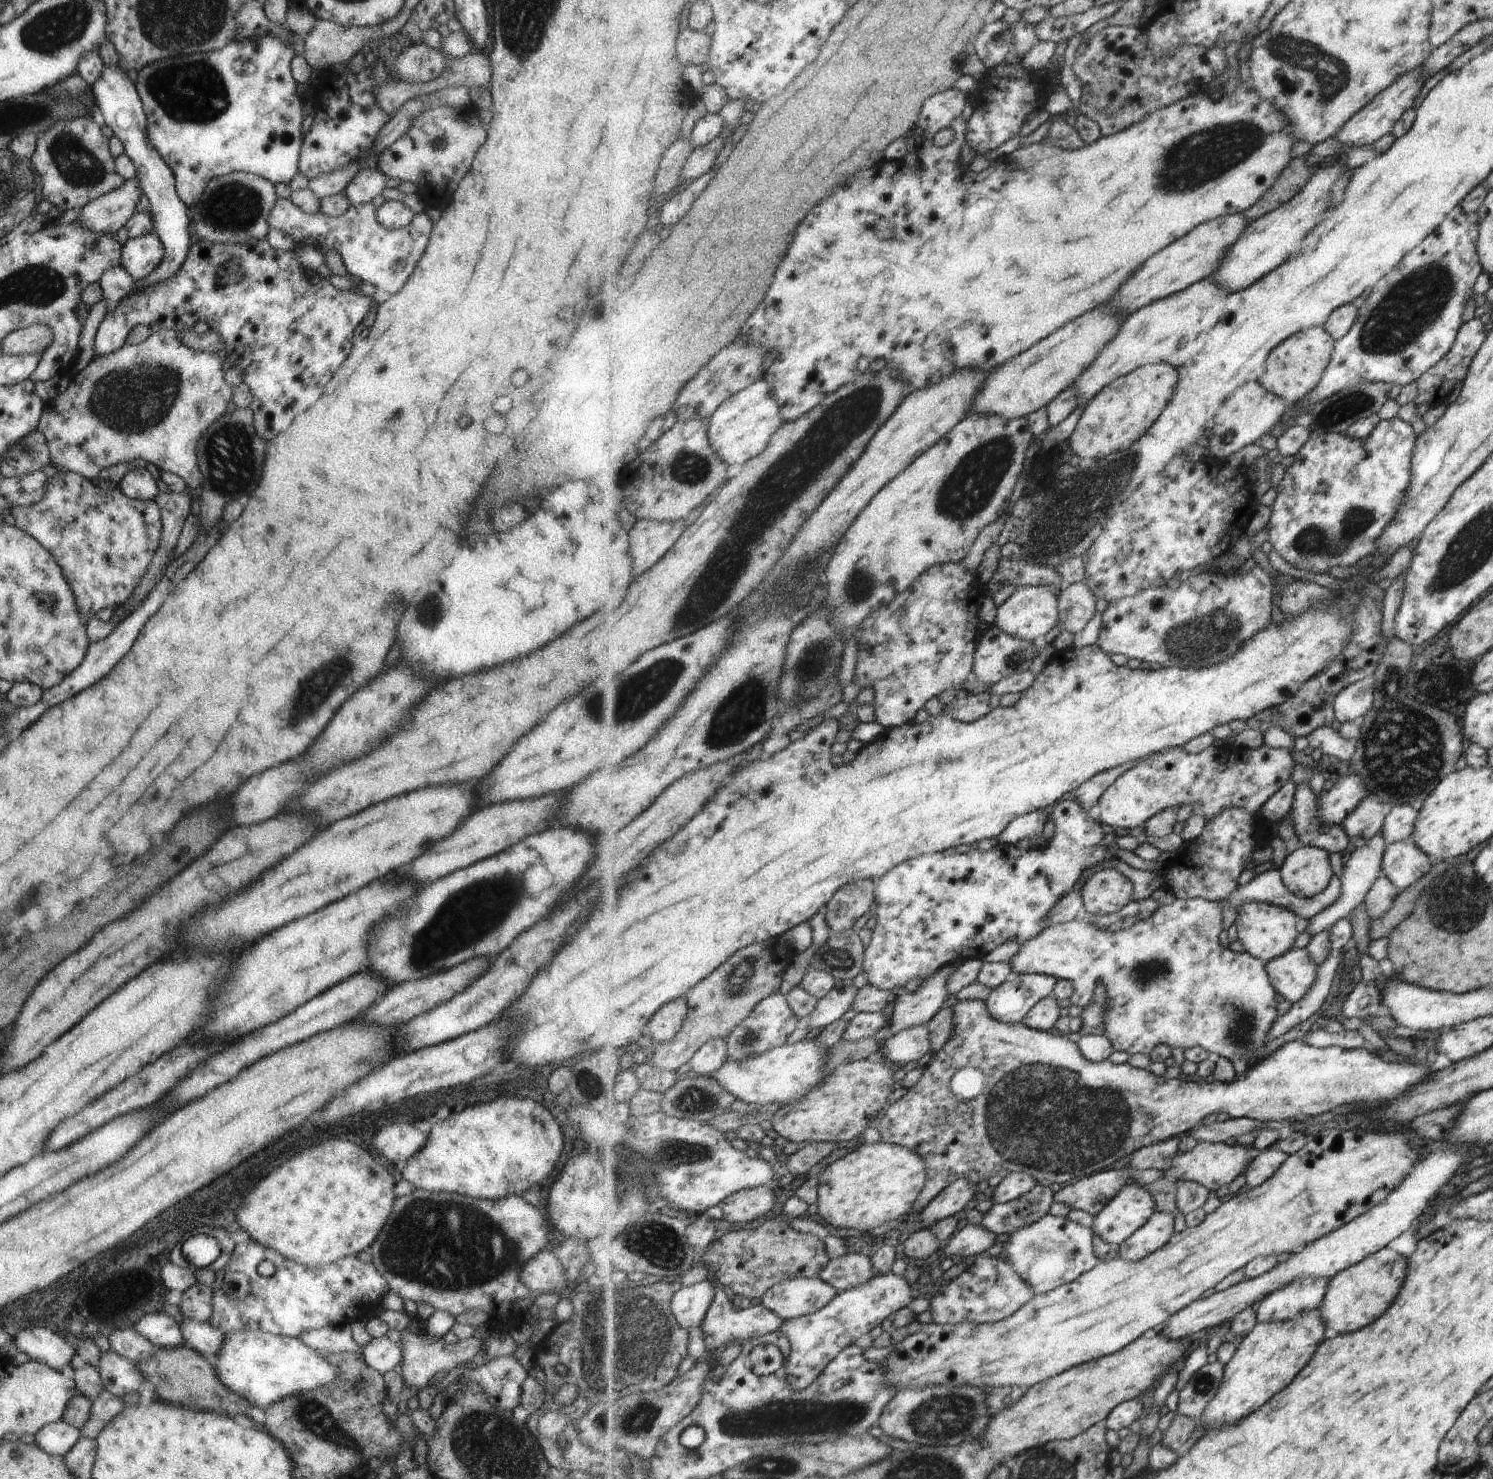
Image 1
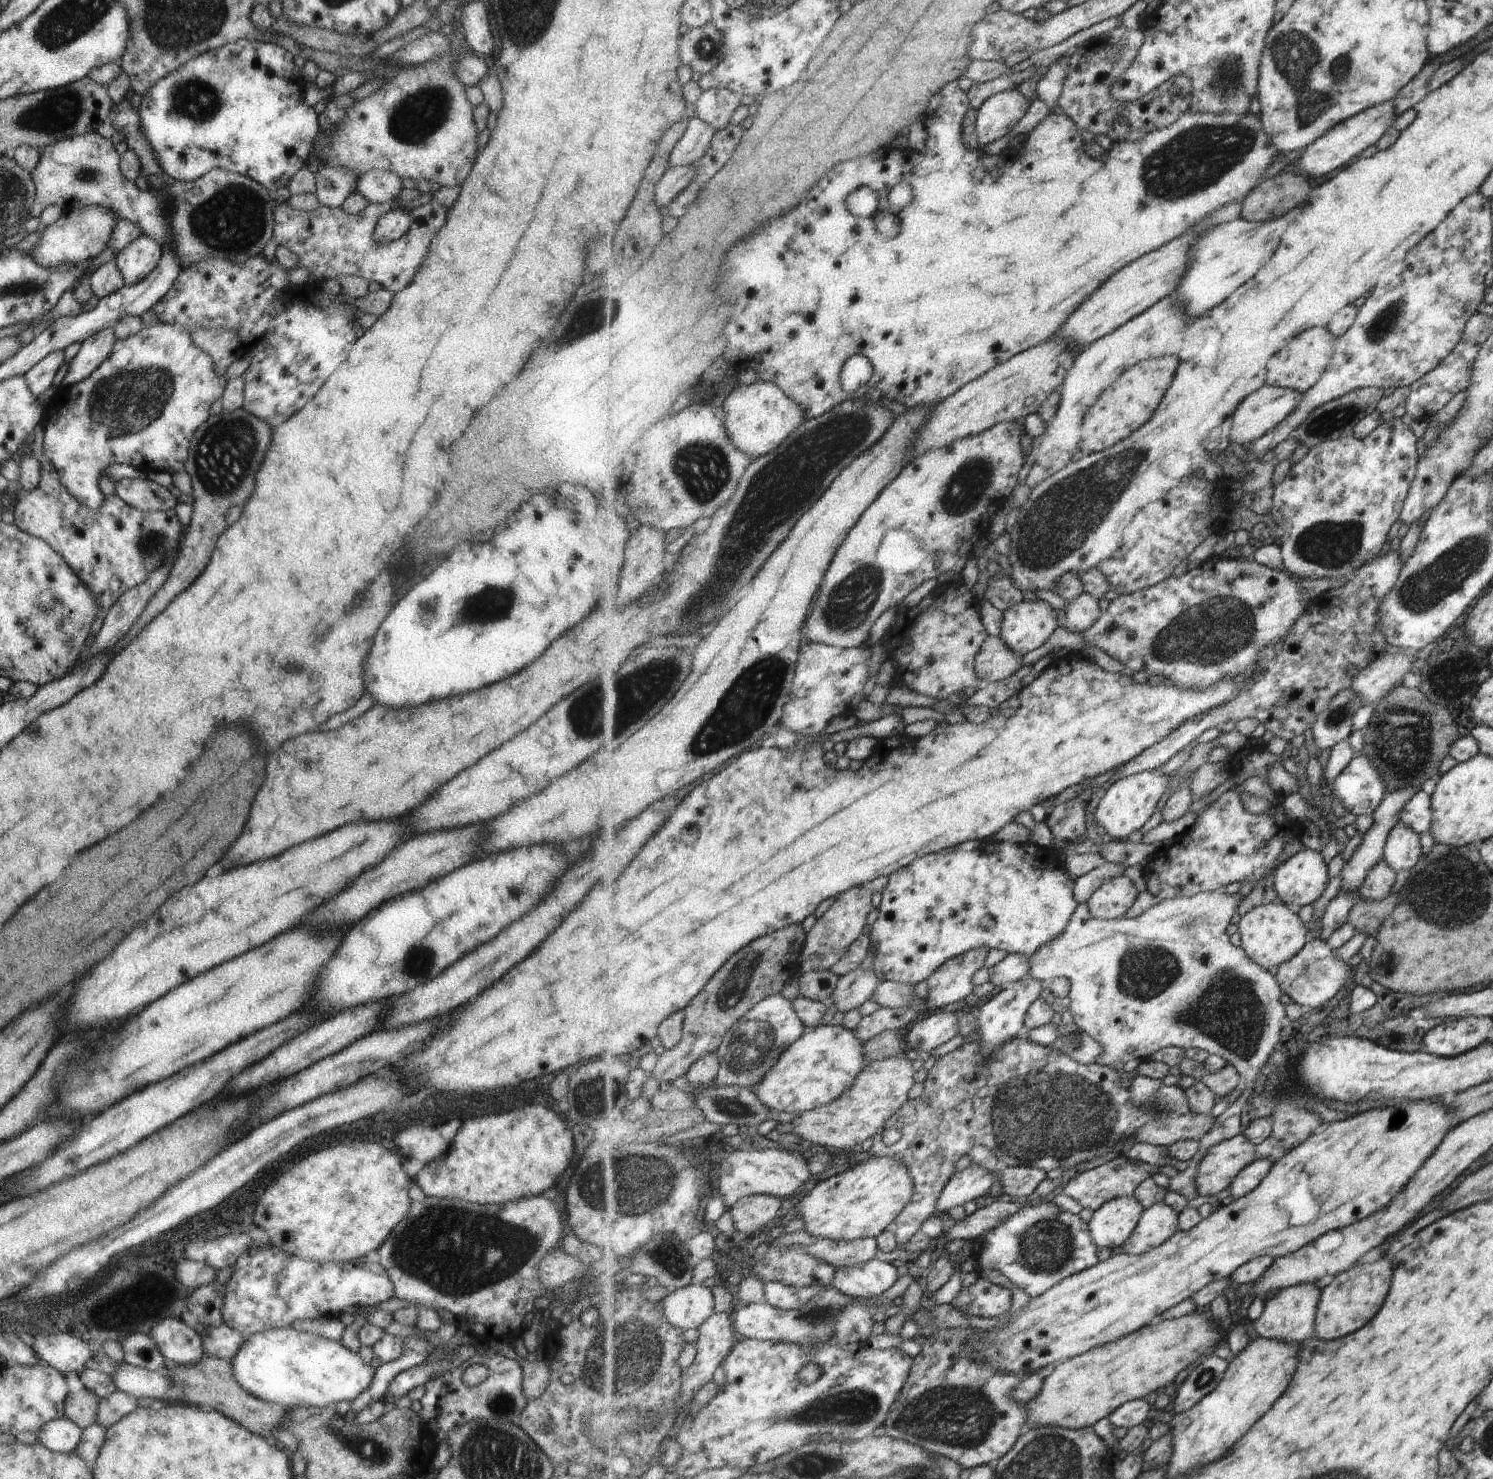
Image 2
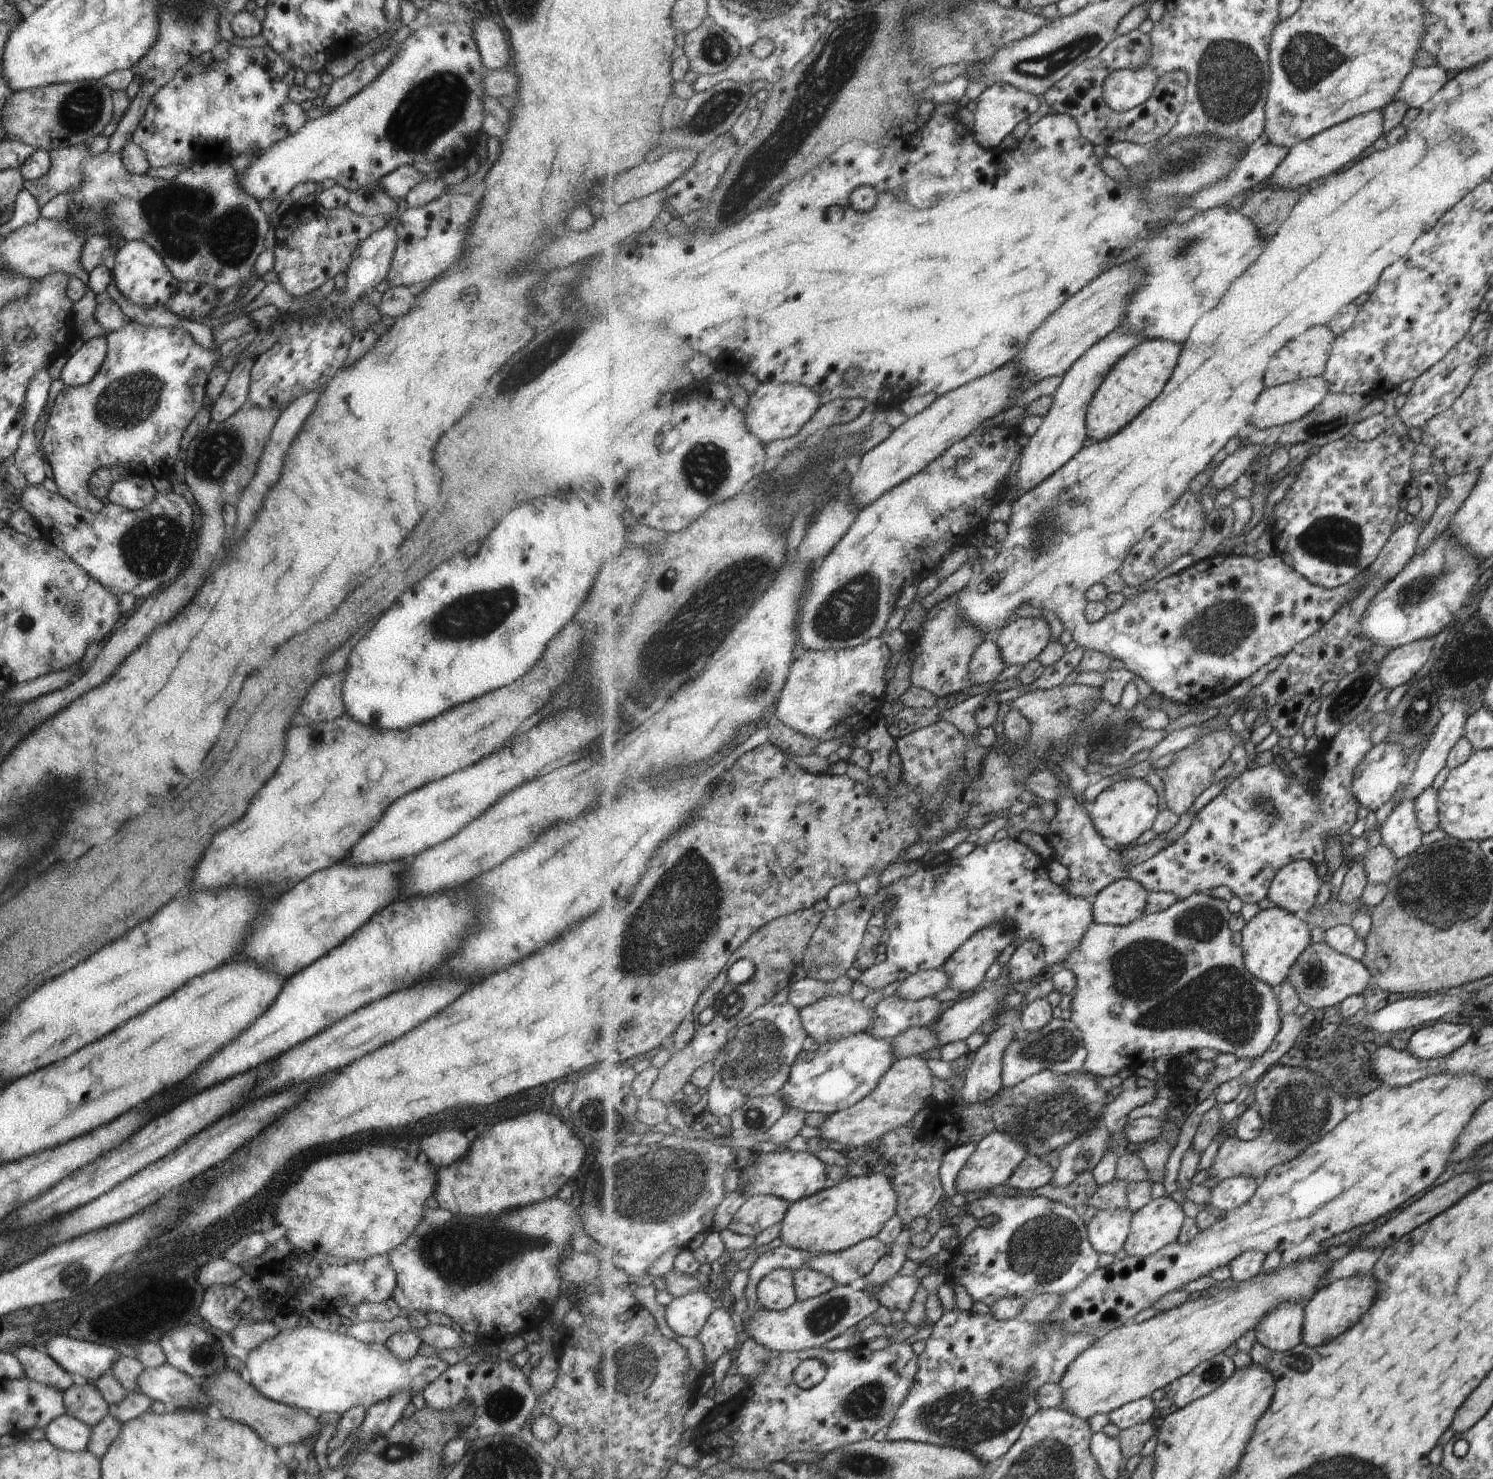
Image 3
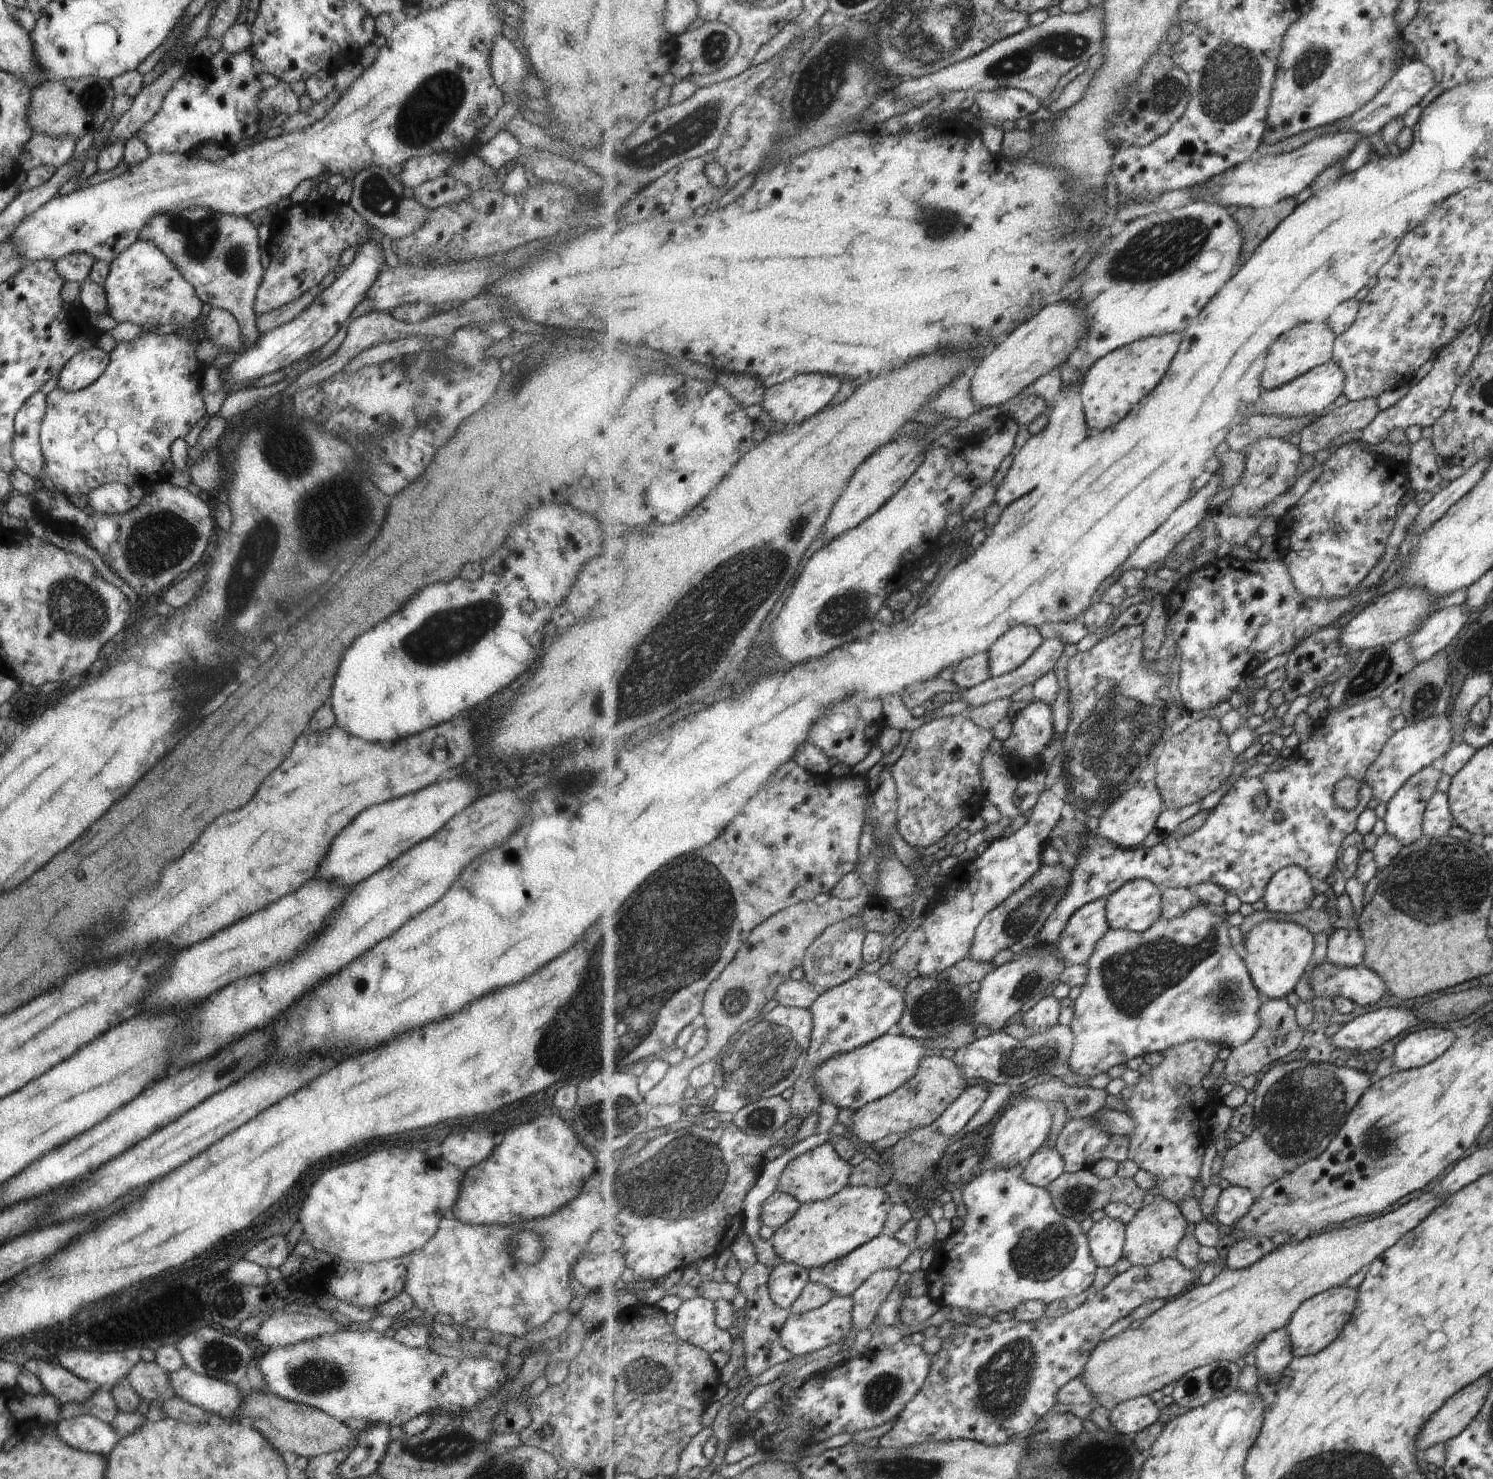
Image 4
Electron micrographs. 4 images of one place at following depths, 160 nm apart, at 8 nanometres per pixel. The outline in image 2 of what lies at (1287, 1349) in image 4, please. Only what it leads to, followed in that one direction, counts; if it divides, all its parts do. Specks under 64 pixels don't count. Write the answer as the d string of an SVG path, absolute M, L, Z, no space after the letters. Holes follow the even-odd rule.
M1303 1283L1279 1291L1266 1300L1260 1317L1255 1320L1255 1334L1259 1337L1303 1344L1316 1332L1316 1314L1322 1289L1315 1283Z

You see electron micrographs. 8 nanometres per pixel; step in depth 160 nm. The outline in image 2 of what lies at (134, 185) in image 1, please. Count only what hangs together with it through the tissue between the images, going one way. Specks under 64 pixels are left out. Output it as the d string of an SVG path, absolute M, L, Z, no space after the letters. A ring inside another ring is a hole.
M89 205L62 212L55 222L41 226L44 229L43 233L29 254L42 267L55 266L59 263L77 264L82 260L92 259L106 247L106 242L116 222L114 214L102 206Z

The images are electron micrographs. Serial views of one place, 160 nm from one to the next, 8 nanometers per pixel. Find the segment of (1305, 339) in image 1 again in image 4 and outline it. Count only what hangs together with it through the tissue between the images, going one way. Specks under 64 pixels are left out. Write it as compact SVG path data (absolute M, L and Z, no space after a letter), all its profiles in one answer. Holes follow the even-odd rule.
M1309 322L1309 324L1293 328L1285 336L1281 336L1279 342L1273 346L1271 358L1267 358L1267 370L1263 372L1263 386L1267 390L1281 388L1314 368L1333 361L1334 342L1336 340L1337 336L1329 322L1325 324Z

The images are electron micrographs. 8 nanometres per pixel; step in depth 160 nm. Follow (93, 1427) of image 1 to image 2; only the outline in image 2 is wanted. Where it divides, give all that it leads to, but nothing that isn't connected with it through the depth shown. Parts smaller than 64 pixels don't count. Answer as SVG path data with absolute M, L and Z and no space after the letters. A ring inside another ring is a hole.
M113 1391L97 1401L94 1423L106 1429L137 1407L136 1401L127 1393Z

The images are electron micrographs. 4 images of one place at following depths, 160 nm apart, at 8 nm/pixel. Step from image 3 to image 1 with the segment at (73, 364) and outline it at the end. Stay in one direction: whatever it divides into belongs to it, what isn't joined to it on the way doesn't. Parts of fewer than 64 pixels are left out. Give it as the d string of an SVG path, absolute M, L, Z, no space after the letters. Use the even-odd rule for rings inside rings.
M265 237L240 243L229 243L226 245L204 241L203 239L193 239L187 249L183 262L178 266L178 269L173 275L165 280L157 282L157 284L146 286L144 289L139 289L132 293L129 292L129 294L124 299L121 299L112 309L107 310L95 334L93 357L106 355L117 350L125 343L126 336L129 334L132 326L145 325L148 326L152 332L158 331L159 329L173 329L174 332L178 334L181 331L187 331L197 320L203 320L208 328L217 332L219 338L222 340L223 348L220 350L219 356L223 359L228 359L227 365L241 368L241 380L248 386L252 394L250 405L246 407L253 411L255 430L265 442L271 440L276 434L279 434L279 431L285 430L297 415L300 415L308 406L311 406L311 404L319 398L319 395L323 393L324 386L329 382L335 369L339 368L339 365L347 358L351 350L352 343L355 341L352 340L351 335L353 334L353 328L355 328L355 326L357 327L361 320L363 320L368 309L373 306L373 300L377 301L375 300L377 298L376 295L370 297L363 296L359 290L336 290L326 278L315 273L313 269L303 267L293 251L294 250L284 251L282 249L273 248L269 245ZM227 261L236 262L244 273L242 274L241 280L238 280L236 283L217 286L215 284L217 267L224 265Z

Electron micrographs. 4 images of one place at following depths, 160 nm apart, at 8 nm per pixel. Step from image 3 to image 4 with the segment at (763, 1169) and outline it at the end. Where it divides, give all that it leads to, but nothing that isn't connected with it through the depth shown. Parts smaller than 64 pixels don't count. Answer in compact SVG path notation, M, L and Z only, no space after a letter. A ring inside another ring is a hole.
M824 1144L794 1158L782 1172L779 1189L794 1196L800 1203L819 1202L834 1197L840 1190L849 1185L852 1170L851 1164L837 1152L833 1145Z

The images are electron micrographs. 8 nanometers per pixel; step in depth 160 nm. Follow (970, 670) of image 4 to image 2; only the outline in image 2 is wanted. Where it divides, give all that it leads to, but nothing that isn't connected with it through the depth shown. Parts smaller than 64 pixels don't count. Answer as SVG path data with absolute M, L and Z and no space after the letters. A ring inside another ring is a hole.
M1001 634L989 635L976 658L977 674L989 683L1004 681L1022 667L1022 657L1005 642Z

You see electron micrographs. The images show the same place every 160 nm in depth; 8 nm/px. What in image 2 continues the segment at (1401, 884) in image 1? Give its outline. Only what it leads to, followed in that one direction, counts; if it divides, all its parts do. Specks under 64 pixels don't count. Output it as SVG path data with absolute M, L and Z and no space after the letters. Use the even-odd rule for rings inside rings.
M1399 822L1388 836L1384 848L1386 863L1395 871L1411 870L1422 856L1419 834Z

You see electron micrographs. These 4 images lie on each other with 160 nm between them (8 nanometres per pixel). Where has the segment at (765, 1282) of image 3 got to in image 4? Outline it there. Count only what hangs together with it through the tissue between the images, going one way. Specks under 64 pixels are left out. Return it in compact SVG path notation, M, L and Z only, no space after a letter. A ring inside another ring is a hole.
M795 1263L776 1266L769 1277L771 1298L782 1309L790 1309L810 1281L810 1270Z

